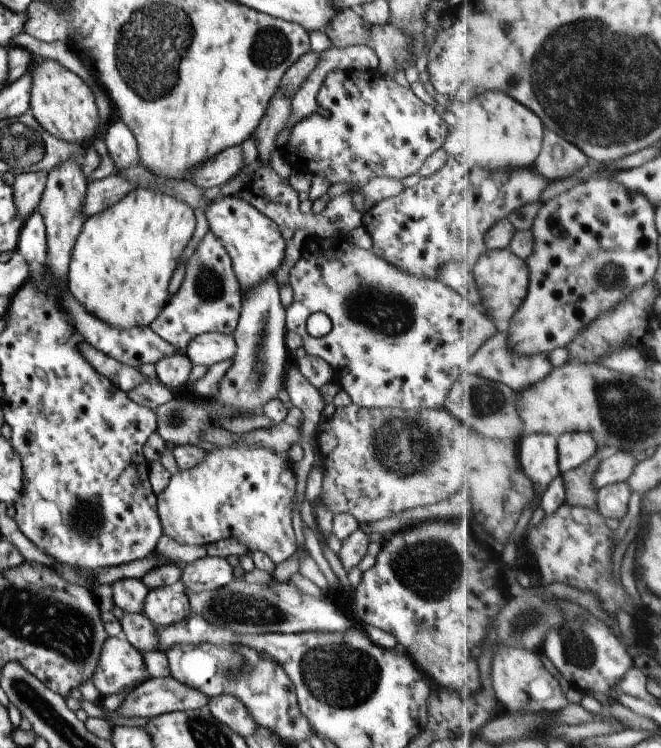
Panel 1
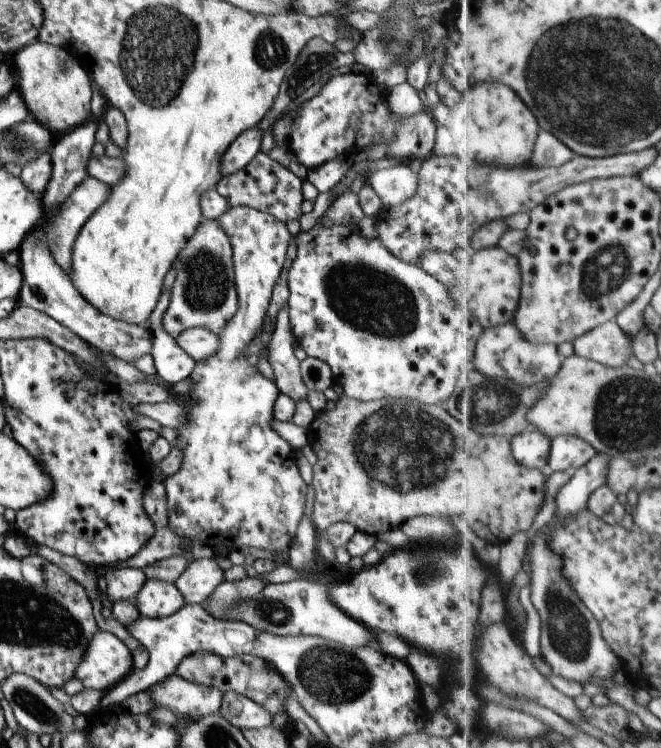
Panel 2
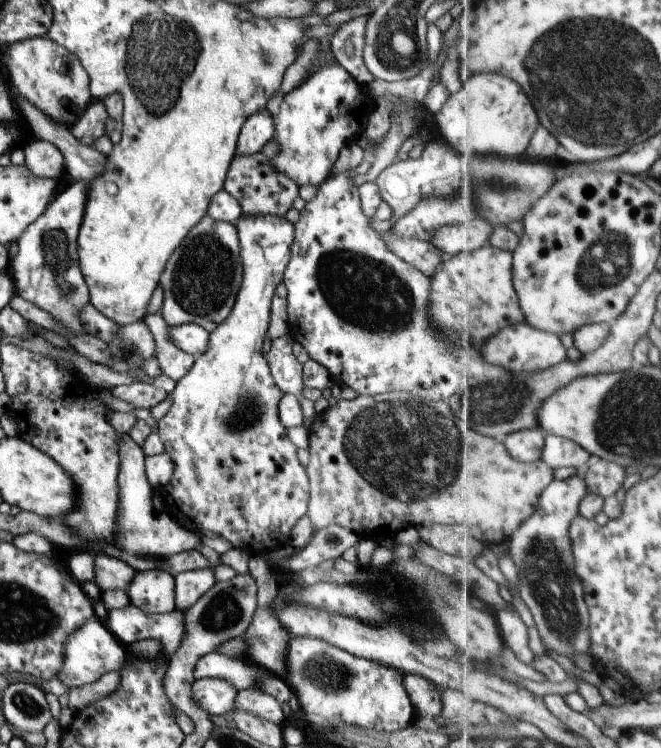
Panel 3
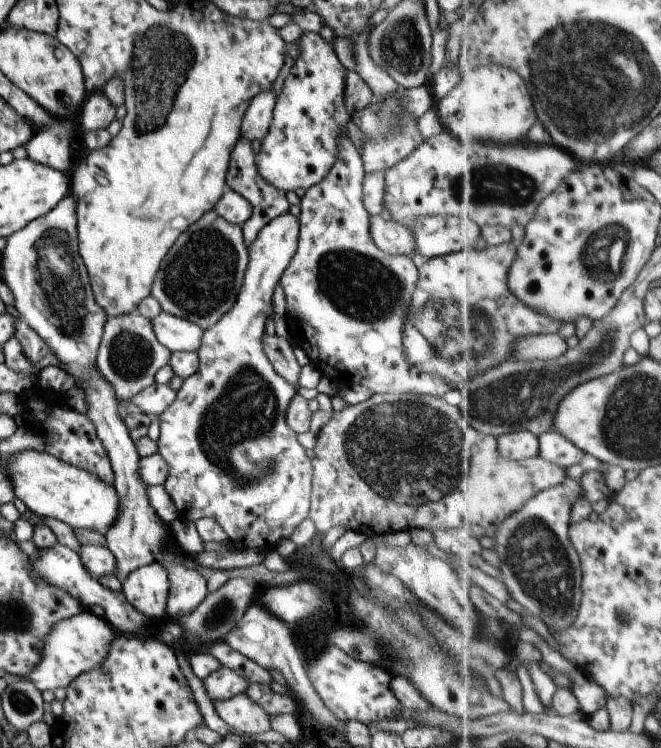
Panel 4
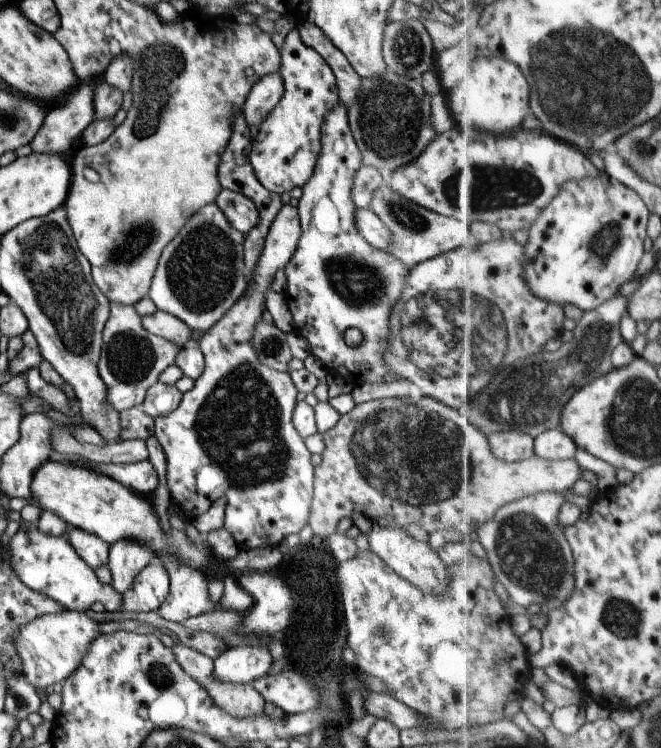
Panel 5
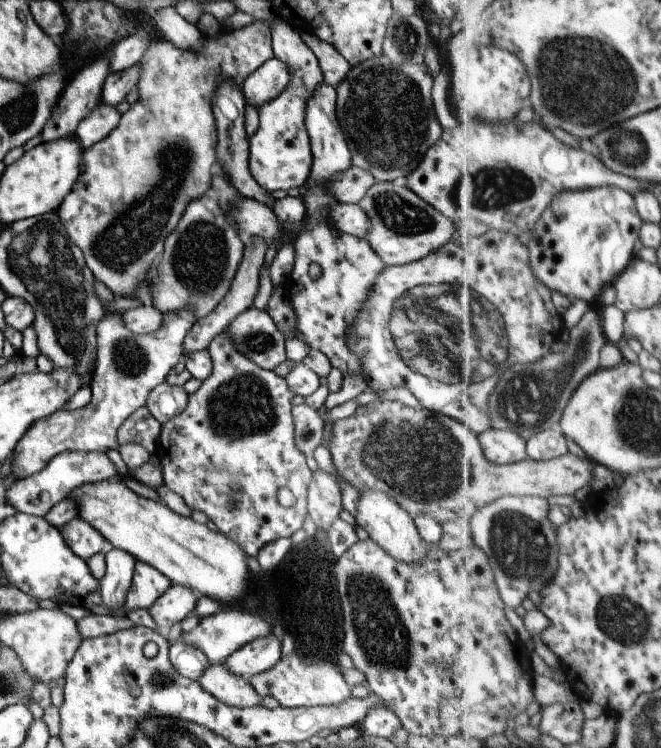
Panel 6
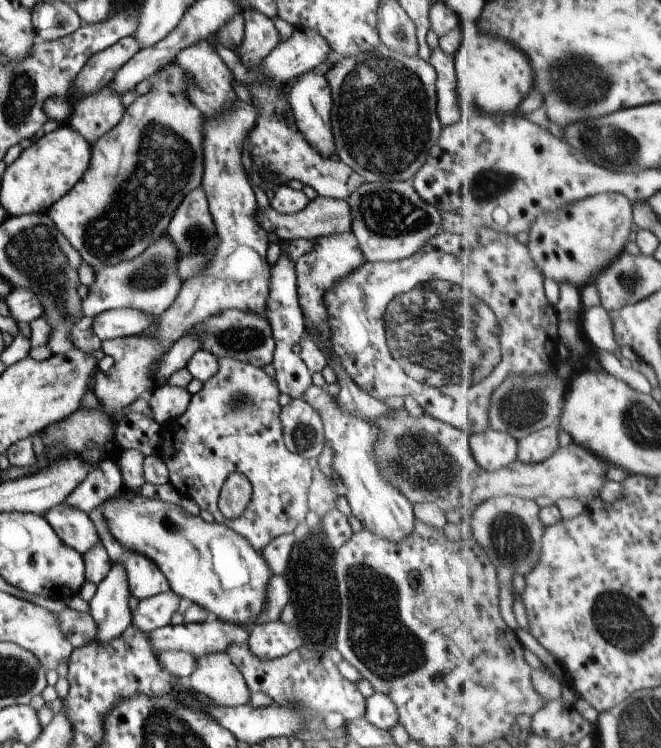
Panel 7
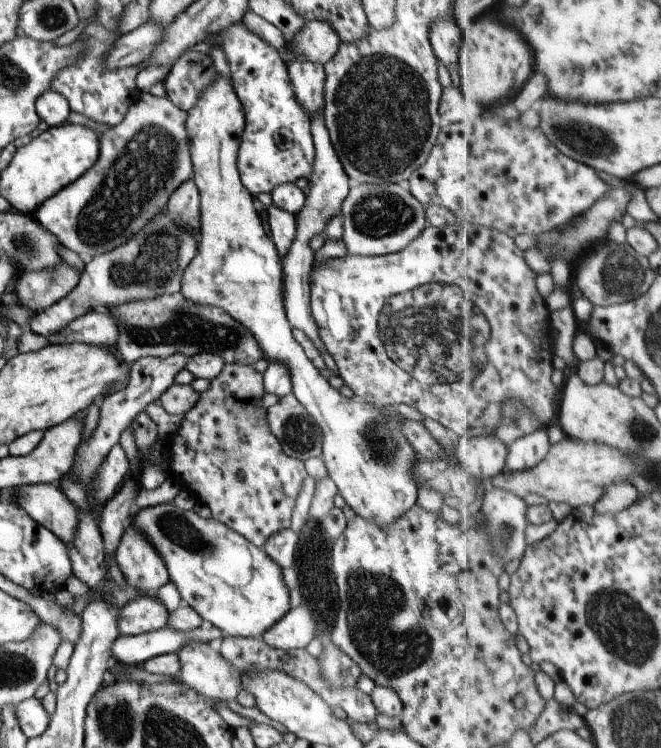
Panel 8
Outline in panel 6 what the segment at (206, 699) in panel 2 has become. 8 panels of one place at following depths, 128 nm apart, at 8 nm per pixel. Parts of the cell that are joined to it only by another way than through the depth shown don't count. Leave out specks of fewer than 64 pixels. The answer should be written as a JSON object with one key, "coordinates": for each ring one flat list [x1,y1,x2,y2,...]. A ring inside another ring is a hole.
{"coordinates":[[271,633,265,638,246,642,241,648,233,650,222,663,235,676,248,680,253,674,269,670,279,659,281,642]]}

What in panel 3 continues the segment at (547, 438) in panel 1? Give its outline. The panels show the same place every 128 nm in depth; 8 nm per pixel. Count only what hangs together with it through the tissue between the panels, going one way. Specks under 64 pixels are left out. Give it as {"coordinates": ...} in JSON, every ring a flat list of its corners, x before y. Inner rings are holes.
{"coordinates":[[539,425,535,428,514,432,505,439,505,446,515,460,523,463,541,460,544,455,546,437,541,434]]}

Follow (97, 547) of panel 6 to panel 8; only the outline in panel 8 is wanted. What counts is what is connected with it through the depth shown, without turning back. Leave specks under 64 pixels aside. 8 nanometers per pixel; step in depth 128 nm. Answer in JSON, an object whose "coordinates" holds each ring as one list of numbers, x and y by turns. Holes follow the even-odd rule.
{"coordinates":[[52,484,15,487,15,504,39,526,67,544,75,536,77,507]]}

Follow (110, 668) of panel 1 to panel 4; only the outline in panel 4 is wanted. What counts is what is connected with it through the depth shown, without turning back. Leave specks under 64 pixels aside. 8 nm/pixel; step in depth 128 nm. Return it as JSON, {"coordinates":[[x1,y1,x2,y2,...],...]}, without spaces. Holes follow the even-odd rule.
{"coordinates":[[82,610,67,620,59,620,49,628,47,636,43,638,41,660,29,672,29,682,39,691,67,688,77,675,91,672,103,664,114,635,112,627,103,618,96,617,88,610]]}

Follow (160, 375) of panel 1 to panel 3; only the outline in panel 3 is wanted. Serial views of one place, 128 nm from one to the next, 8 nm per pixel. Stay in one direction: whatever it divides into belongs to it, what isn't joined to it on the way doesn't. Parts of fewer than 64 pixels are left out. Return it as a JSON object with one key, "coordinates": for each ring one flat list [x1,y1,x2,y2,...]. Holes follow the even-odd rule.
{"coordinates":[[160,312,145,314,142,319,145,326,150,327,155,341,154,359,161,368,161,374,165,374,174,382,177,382,190,368,194,357,189,353,179,350,167,336,167,326]]}

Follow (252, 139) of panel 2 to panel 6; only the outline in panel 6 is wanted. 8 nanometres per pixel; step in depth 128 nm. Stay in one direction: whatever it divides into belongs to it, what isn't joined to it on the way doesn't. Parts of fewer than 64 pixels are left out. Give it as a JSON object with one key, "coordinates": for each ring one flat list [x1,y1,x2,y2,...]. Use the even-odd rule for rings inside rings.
{"coordinates":[[275,56,266,60,243,80,242,95,247,105,258,109,281,94,289,82,289,68]]}

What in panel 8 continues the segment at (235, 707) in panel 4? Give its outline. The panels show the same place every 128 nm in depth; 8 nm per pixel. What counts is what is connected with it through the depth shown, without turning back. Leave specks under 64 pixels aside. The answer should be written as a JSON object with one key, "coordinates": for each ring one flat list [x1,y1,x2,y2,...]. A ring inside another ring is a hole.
{"coordinates":[[190,642,176,652,179,660,178,678,189,686,194,692,198,692,207,698,225,702,236,700,236,696,241,690,239,682,239,670,231,667,231,664,220,656,214,644,203,644,202,642]]}

